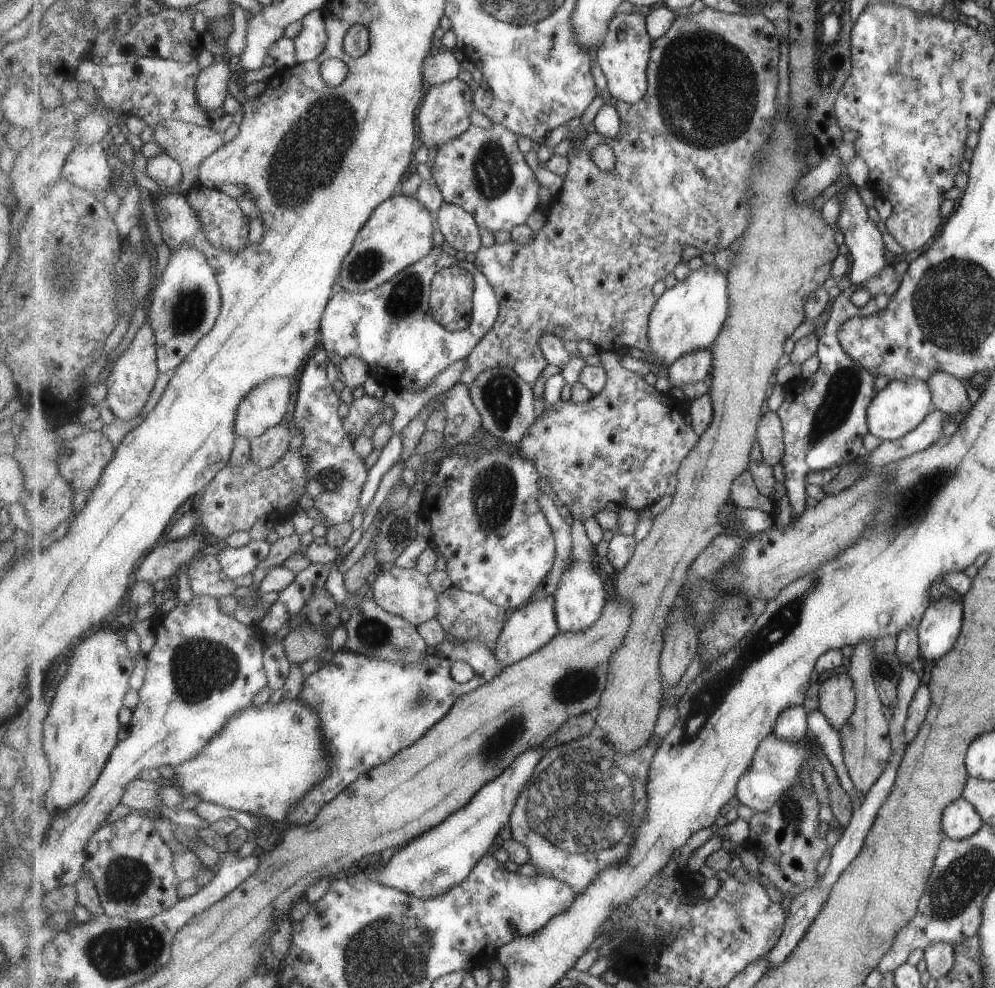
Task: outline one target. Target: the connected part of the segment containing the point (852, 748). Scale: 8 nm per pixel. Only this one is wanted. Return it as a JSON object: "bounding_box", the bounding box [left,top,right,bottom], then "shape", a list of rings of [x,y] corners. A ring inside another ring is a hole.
{"bounding_box":[838,642,891,795],"shape":[[[863,642],[853,646],[852,656],[847,662],[849,667],[847,673],[854,681],[854,692],[857,694],[854,704],[854,713],[850,719],[839,728],[838,736],[845,769],[853,786],[857,788],[859,794],[864,795],[870,791],[875,780],[881,775],[887,766],[887,756],[891,754],[891,738],[887,736],[887,720],[881,712],[881,698],[874,686],[874,680],[871,677],[871,662],[875,659],[872,657],[872,642]]]}

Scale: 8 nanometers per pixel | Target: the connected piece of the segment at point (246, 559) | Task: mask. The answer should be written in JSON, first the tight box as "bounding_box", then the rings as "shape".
{"bounding_box":[214,540,269,582],"shape":[[[250,540],[242,547],[232,548],[225,546],[220,552],[214,552],[218,556],[219,565],[226,576],[237,580],[238,582],[245,582],[250,579],[251,573],[256,569],[256,566],[269,556],[269,542],[264,540]]]}

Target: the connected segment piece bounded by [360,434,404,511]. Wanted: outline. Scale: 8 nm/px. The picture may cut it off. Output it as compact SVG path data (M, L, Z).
M396 434L384 446L380 457L369 469L368 481L360 498L360 506L363 511L371 506L371 502L373 502L373 498L375 498L375 494L377 494L377 488L379 488L379 484L381 484L383 474L385 474L387 470L391 470L391 466L402 457L403 452L403 437L400 434Z

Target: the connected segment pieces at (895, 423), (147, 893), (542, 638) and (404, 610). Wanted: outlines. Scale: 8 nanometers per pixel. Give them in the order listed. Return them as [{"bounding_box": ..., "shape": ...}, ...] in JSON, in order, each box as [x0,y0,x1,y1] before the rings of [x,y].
[{"bounding_box":[867,377,933,441],"shape":[[[906,377],[891,380],[883,390],[875,394],[867,412],[867,428],[870,429],[871,435],[880,441],[893,441],[917,428],[931,410],[933,410],[933,398],[924,378]]]},{"bounding_box":[84,809,182,922],"shape":[[[131,809],[127,816],[105,824],[87,842],[84,872],[89,874],[93,878],[93,882],[96,883],[103,912],[108,916],[119,916],[139,922],[139,920],[153,918],[171,910],[182,899],[179,894],[181,878],[175,872],[175,853],[171,852],[167,842],[155,830],[155,826],[153,826],[155,816],[155,814]]]},{"bounding_box":[494,595,559,667],"shape":[[[545,595],[538,599],[531,599],[510,616],[503,634],[499,636],[499,644],[495,646],[494,652],[501,660],[501,664],[509,667],[546,647],[559,633],[555,596]]]},{"bounding_box":[372,565,439,627],"shape":[[[393,565],[389,570],[378,571],[373,582],[372,594],[379,606],[394,615],[401,616],[416,627],[431,618],[436,618],[439,612],[439,595],[432,587],[428,575],[423,574],[417,566],[406,569]]]}]

